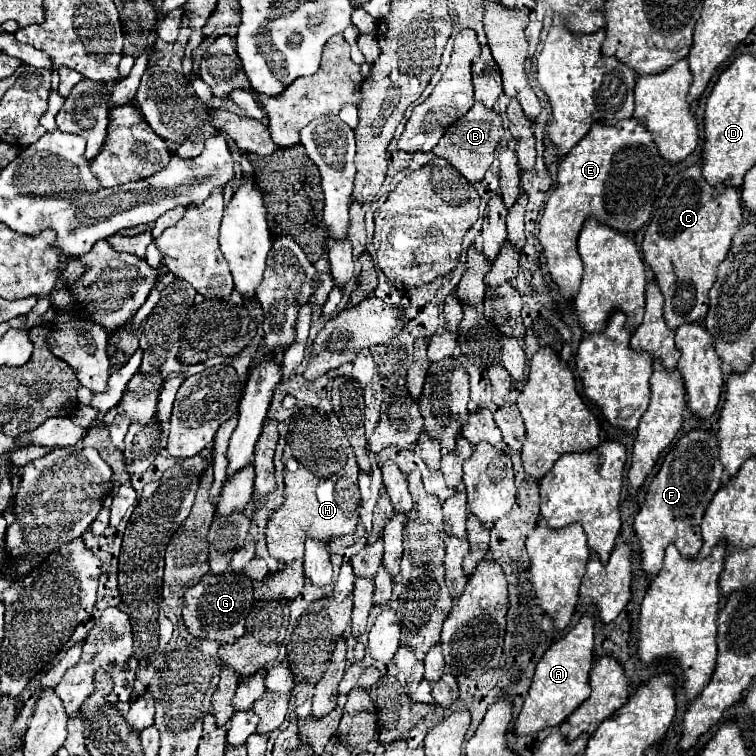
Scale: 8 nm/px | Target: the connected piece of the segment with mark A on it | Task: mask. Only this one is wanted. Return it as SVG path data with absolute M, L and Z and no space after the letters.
M586 614L564 638L548 648L536 666L532 686L524 698L524 706L514 724L516 736L528 736L552 726L560 726L588 696L590 696L590 670L594 646L594 618Z

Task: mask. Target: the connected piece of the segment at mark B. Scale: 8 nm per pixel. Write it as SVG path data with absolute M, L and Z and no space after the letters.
M476 102L460 120L456 120L448 130L446 134L442 136L442 140L434 146L434 154L448 160L470 184L478 182L484 178L486 170L490 168L492 160L494 160L494 150L496 150L496 144L500 140L500 136L504 134L504 128L502 128L502 118L498 112L494 110L488 110L486 106L482 106L480 102Z

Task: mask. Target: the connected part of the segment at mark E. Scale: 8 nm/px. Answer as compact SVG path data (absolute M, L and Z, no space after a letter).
M636 118L616 126L592 126L580 144L562 158L556 178L558 184L546 202L538 232L550 278L558 286L562 298L572 302L578 294L582 270L576 240L584 222L596 218L600 224L620 234L636 234L652 216L652 204L664 186L666 166L656 146L652 146L652 136Z

